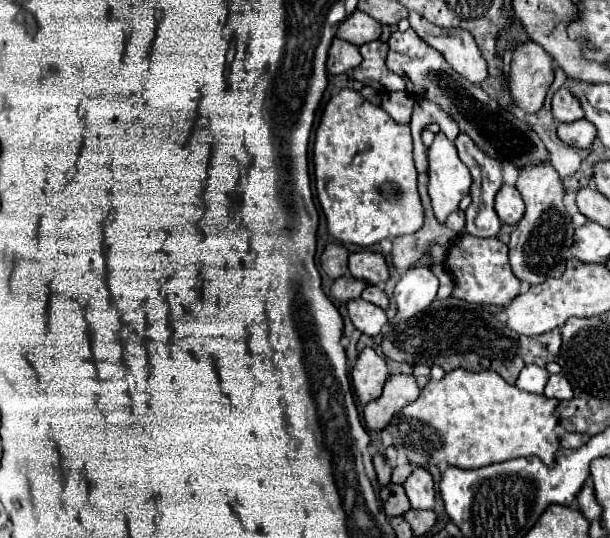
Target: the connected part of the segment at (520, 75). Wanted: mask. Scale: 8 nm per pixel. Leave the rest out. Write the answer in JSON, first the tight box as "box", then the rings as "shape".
{"box":[506,41,554,113],"shape":[[[534,41],[518,45],[512,53],[510,73],[506,73],[506,87],[514,105],[524,113],[536,113],[554,79],[552,57]]]}

